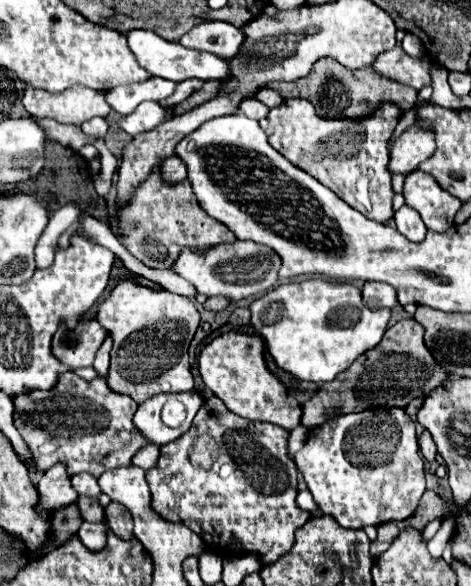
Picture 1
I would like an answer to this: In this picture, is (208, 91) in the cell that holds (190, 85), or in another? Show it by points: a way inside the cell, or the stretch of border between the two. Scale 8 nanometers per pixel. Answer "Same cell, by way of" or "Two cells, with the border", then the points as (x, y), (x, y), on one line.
Two cells, with the border (173, 110), (197, 91)

